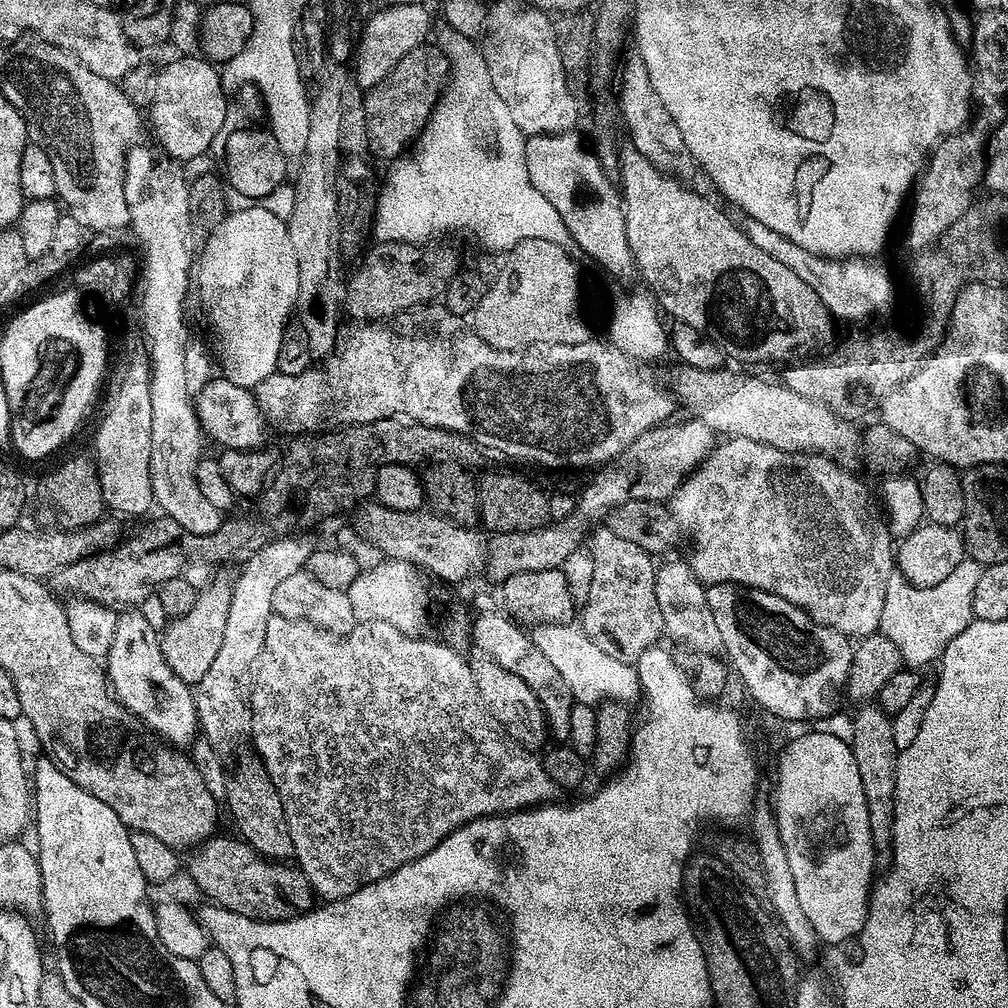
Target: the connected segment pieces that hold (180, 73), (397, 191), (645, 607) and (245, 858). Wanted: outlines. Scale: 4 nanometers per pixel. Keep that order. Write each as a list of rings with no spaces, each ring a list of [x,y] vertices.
[[[184,54],[180,60],[172,60],[164,69],[155,73],[155,83],[150,93],[150,103],[146,108],[146,120],[152,123],[152,132],[161,144],[163,155],[177,162],[192,160],[200,156],[216,140],[220,131],[223,133],[224,119],[228,116],[228,100],[224,97],[225,81],[218,71],[217,65],[196,54]]]
[[[441,27],[438,43],[448,59],[448,82],[444,93],[430,114],[426,126],[420,132],[414,147],[391,165],[388,181],[383,181],[374,217],[375,239],[380,242],[403,244],[428,244],[436,242],[447,232],[469,232],[488,252],[507,254],[524,240],[545,240],[558,246],[573,247],[566,222],[538,194],[530,174],[526,170],[525,135],[510,118],[506,102],[498,98],[494,82],[490,82],[490,70],[481,45],[473,37],[458,34],[458,30]]]
[[[607,526],[593,527],[586,547],[594,558],[594,582],[590,582],[590,594],[583,601],[579,623],[602,650],[622,660],[639,661],[640,655],[657,647],[656,639],[665,635],[656,593],[657,565],[652,564],[653,557],[642,546],[634,546],[634,542],[614,534]]]
[[[214,834],[187,853],[186,870],[188,866],[188,872],[204,898],[251,920],[289,920],[312,911],[312,884],[299,867],[288,862],[265,860],[247,842],[220,835]]]

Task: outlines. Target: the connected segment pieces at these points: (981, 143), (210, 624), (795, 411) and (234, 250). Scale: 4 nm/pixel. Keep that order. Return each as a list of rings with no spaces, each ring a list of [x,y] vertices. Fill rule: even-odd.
[[[996,112],[990,113],[988,117],[980,116],[976,125],[974,120],[971,126],[944,137],[931,149],[910,196],[912,217],[908,220],[908,233],[905,234],[904,240],[912,247],[913,253],[932,247],[940,235],[950,226],[954,226],[954,222],[962,218],[967,208],[972,207],[972,191],[978,186],[981,187],[984,178],[986,145],[990,139],[990,130],[995,129],[1001,120],[1002,116]]]
[[[213,575],[209,585],[199,591],[194,610],[182,618],[172,620],[163,629],[160,646],[165,660],[174,674],[189,686],[196,685],[206,675],[206,670],[210,670],[210,665],[222,646],[222,633],[226,631],[226,618],[230,615],[233,581],[231,575]]]
[[[680,364],[677,372],[672,376],[670,391],[680,404],[685,408],[689,417],[706,422],[713,433],[721,437],[750,438],[750,442],[762,442],[766,446],[774,446],[783,452],[811,452],[827,456],[840,467],[856,470],[861,467],[861,433],[851,424],[851,419],[845,418],[841,413],[826,406],[821,400],[811,400],[798,394],[787,383],[771,384],[758,376],[743,376],[742,373],[727,372],[727,367],[695,368],[689,364]]]
[[[244,206],[237,212],[229,211],[223,222],[212,231],[212,237],[198,256],[198,288],[208,311],[212,340],[216,343],[214,356],[223,379],[254,390],[276,371],[278,350],[286,334],[288,315],[293,315],[298,298],[298,263],[290,244],[288,225],[263,206]]]

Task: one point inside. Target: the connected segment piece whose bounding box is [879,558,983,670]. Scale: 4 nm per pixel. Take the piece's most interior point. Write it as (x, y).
(921, 622)

